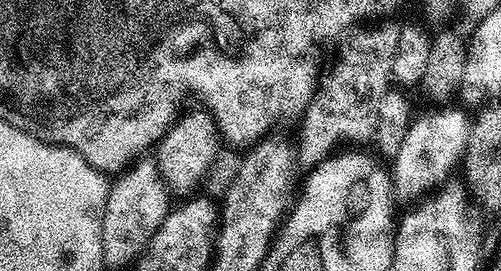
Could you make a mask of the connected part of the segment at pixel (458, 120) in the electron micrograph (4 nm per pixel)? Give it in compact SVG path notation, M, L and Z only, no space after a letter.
M440 106L428 110L425 116L418 115L411 121L406 136L399 147L398 154L390 160L392 190L397 201L419 201L436 191L449 179L452 171L464 159L464 151L468 145L468 129L470 116L463 107Z

